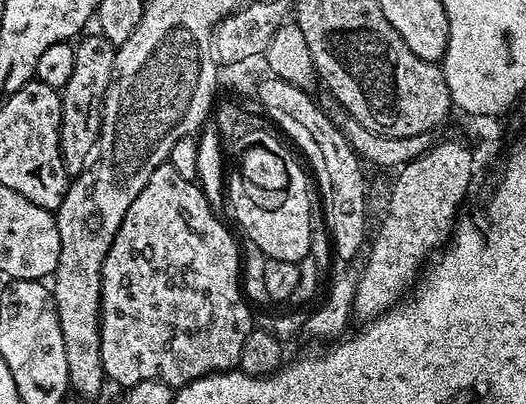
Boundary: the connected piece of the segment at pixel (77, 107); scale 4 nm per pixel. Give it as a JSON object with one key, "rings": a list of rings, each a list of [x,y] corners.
{"rings":[[[101,34],[93,35],[83,35],[74,44],[76,62],[72,69],[72,78],[68,78],[68,82],[60,89],[62,121],[58,133],[60,134],[62,161],[67,173],[70,174],[84,171],[88,161],[95,155],[98,146],[98,132],[102,128],[104,98],[108,86],[114,80],[114,63],[118,49]]]}

